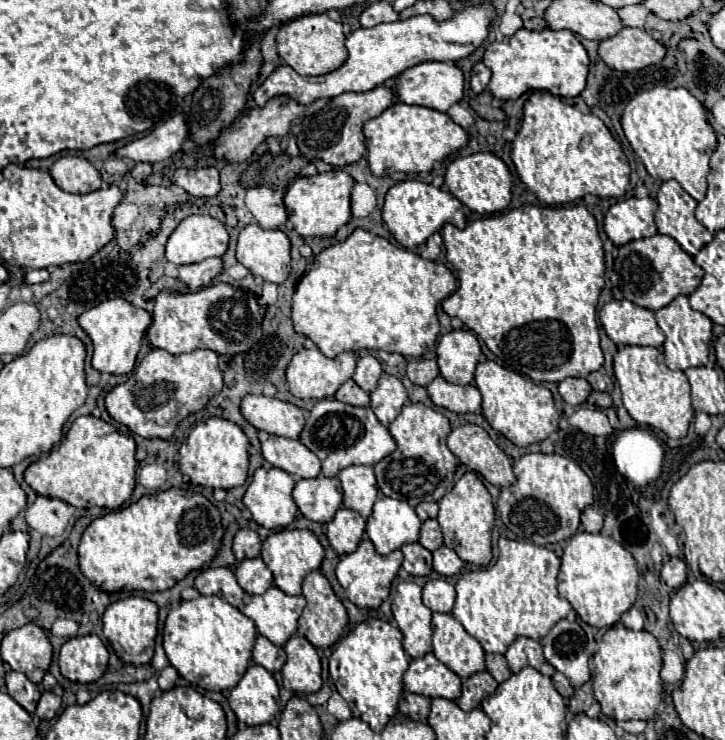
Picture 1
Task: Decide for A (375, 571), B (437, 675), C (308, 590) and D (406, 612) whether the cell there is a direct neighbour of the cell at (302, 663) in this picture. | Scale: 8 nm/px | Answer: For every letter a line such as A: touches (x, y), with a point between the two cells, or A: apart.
A: apart
B: apart
C: touches (308, 640)
D: apart

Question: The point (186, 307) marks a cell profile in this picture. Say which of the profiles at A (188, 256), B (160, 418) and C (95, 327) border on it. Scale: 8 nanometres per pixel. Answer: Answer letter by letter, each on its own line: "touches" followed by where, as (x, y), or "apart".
A: apart
B: touches (186, 352)
C: touches (148, 325)

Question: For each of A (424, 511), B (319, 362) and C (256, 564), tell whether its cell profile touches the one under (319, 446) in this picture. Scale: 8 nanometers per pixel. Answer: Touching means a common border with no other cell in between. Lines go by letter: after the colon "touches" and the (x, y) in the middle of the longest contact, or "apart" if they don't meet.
A: apart
B: touches (323, 398)
C: apart

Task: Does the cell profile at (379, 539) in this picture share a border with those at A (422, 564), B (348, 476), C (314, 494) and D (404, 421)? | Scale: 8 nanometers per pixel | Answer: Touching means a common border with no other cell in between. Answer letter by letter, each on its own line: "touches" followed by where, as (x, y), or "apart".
A: touches (408, 543)
B: touches (373, 506)
C: apart
D: touches (398, 499)

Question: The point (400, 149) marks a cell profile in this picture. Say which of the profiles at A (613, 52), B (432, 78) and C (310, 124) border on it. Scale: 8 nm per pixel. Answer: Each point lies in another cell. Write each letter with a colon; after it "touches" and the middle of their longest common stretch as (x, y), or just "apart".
A: apart
B: touches (420, 105)
C: touches (371, 119)

